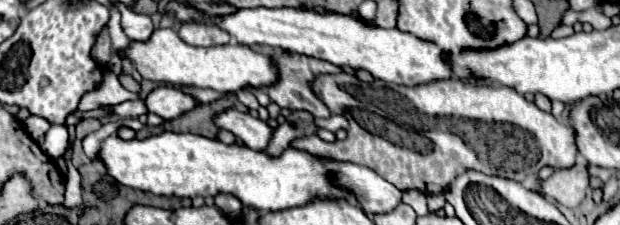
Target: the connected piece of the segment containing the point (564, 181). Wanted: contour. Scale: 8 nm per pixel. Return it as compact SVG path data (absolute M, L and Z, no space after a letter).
M578 156L578 164L574 164L572 168L556 168L554 174L546 180L536 178L532 190L552 198L562 206L574 208L586 196L586 188L588 188L586 164L588 160L584 160L584 156Z

